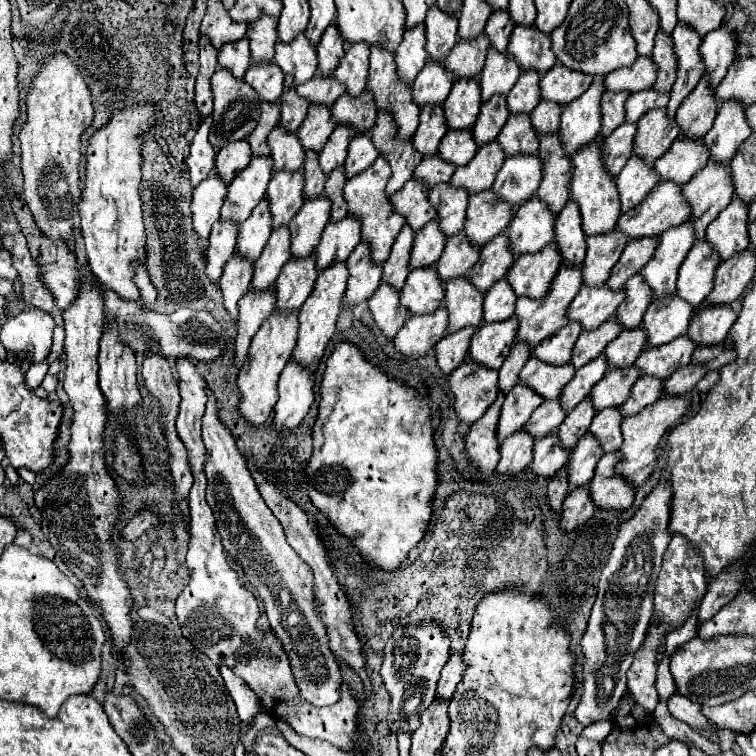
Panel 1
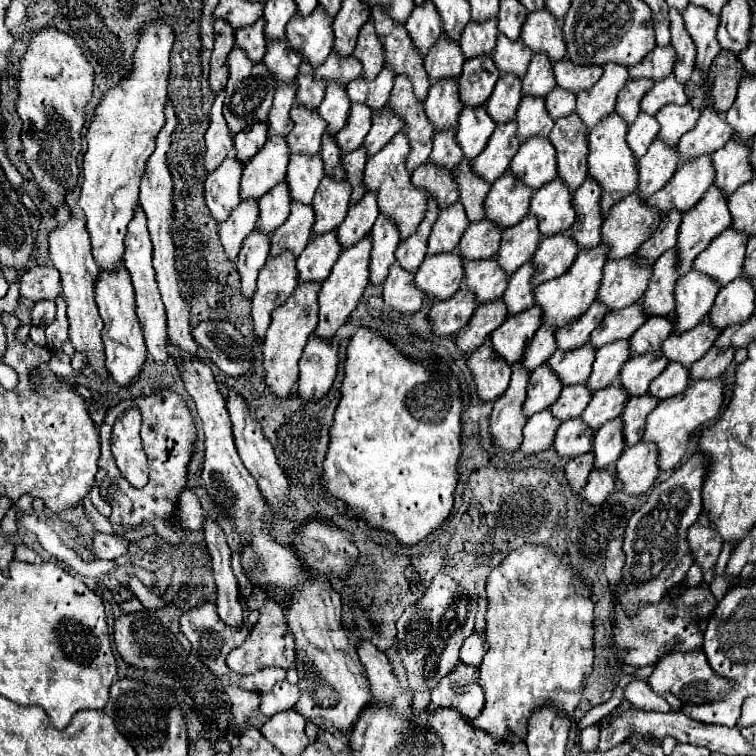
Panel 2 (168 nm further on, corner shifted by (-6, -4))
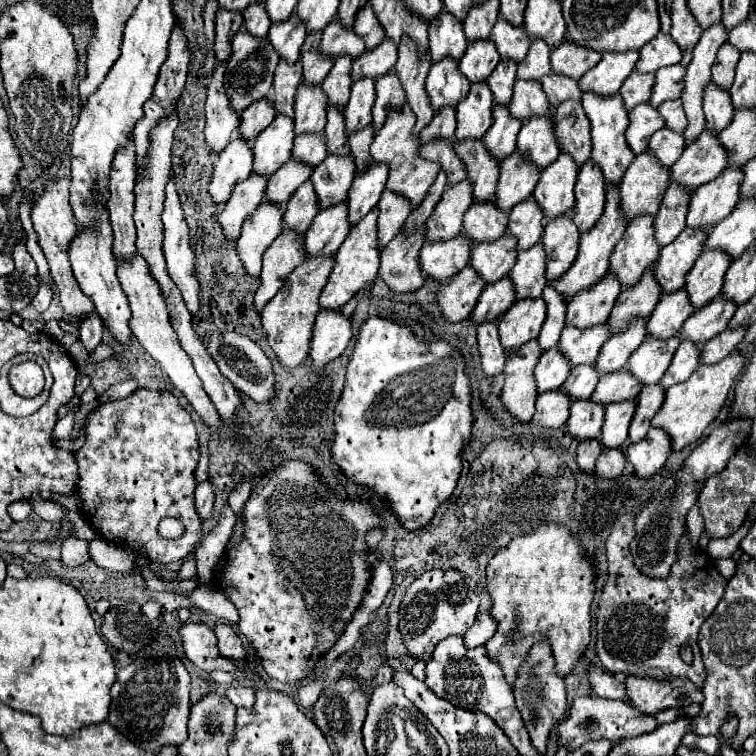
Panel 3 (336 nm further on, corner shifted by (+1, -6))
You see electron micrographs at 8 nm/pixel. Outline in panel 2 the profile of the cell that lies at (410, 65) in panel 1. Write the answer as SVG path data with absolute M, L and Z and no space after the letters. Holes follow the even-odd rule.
M431 2L415 6L405 28L421 56L427 56L429 48L441 38L441 18L437 16L437 10Z

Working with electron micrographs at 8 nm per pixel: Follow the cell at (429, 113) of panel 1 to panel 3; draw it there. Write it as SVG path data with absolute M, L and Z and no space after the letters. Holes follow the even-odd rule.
M442 58L440 62L434 62L426 78L426 90L434 112L442 106L456 107L466 95L463 89L467 87L470 90L470 82L458 70L458 62L454 58Z

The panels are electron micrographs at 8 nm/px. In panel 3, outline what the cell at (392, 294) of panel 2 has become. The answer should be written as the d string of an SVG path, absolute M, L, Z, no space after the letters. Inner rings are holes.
M418 226L418 230L412 234L406 234L406 230L402 230L382 250L378 276L386 280L394 292L412 292L424 284L418 260L424 238L426 226Z

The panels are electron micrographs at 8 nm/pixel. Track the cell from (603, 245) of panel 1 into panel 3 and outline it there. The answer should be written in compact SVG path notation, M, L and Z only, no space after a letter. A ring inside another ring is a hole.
M650 152L638 154L620 182L622 212L626 214L626 220L640 214L656 216L668 184L670 168L662 166L660 160Z

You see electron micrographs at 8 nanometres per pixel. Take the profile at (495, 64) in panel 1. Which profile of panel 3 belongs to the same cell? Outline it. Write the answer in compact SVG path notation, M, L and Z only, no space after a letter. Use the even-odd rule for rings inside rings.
M502 16L494 24L490 38L494 40L500 56L512 58L514 62L522 62L522 58L526 56L526 52L530 48L530 42L532 42L528 32L524 30L524 26L514 26L508 20L504 20Z

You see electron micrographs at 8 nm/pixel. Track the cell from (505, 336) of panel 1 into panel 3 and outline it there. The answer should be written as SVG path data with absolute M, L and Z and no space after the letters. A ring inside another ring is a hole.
M542 298L516 300L500 318L500 342L504 348L516 348L534 340L546 318L546 304Z

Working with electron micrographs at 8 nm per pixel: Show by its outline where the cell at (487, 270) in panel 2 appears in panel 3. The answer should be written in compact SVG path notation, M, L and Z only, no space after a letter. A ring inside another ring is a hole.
M510 234L500 236L494 242L474 242L472 244L472 256L470 256L470 266L484 278L484 282L494 282L504 278L518 254L518 240Z

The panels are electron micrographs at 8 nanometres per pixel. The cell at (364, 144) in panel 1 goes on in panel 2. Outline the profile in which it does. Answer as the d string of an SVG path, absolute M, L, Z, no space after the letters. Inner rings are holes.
M383 108L381 112L373 112L373 126L365 136L365 144L363 144L367 156L373 156L381 148L385 148L399 130L401 130L401 120L393 120L393 116L389 116L389 108Z

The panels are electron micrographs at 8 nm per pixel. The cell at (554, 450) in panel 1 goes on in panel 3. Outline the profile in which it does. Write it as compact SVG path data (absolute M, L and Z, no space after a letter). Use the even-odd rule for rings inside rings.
M574 400L570 406L570 418L566 422L568 432L578 438L600 438L604 424L604 404L594 400Z

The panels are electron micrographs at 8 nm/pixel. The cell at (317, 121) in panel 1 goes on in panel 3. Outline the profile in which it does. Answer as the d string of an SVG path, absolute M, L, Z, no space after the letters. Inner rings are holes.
M348 54L334 60L332 70L328 72L326 80L322 82L322 88L328 94L328 104L340 106L340 108L346 106L346 102L350 98L350 88L352 88L350 66L352 66L352 58Z

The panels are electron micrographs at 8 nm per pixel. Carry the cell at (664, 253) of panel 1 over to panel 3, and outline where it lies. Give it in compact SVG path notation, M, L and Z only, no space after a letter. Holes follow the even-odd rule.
M728 166L716 180L698 186L698 190L692 192L686 224L692 228L702 226L702 230L710 230L710 226L726 218L740 200L740 184L742 168Z

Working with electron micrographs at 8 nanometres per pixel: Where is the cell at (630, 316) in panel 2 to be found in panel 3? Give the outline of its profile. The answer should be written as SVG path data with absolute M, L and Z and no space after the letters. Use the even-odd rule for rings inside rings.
M648 268L636 284L624 288L616 298L616 304L608 318L612 334L622 332L622 328L626 328L632 318L650 316L654 306L658 304L658 298L662 298L662 288L654 278L654 268Z

